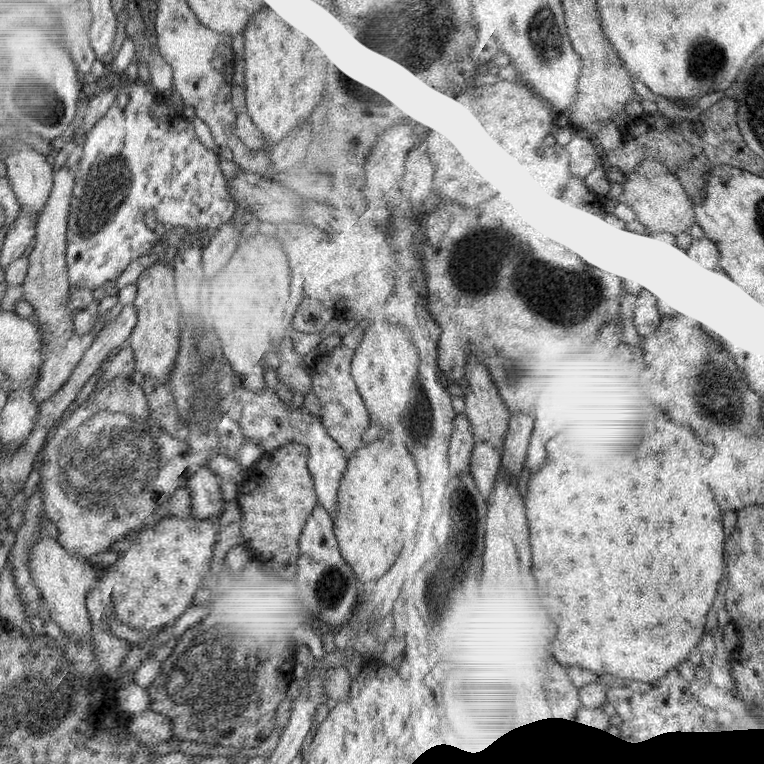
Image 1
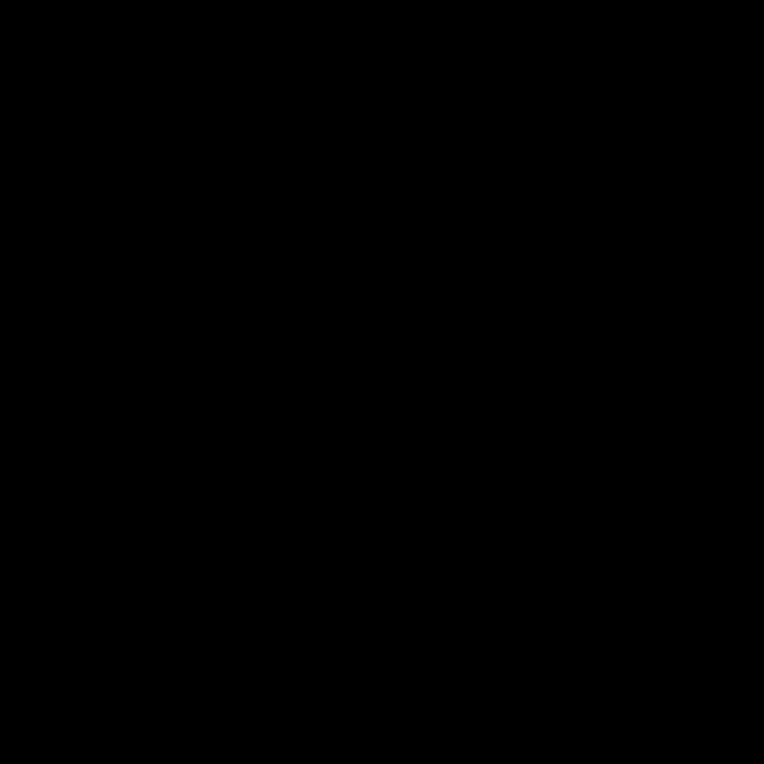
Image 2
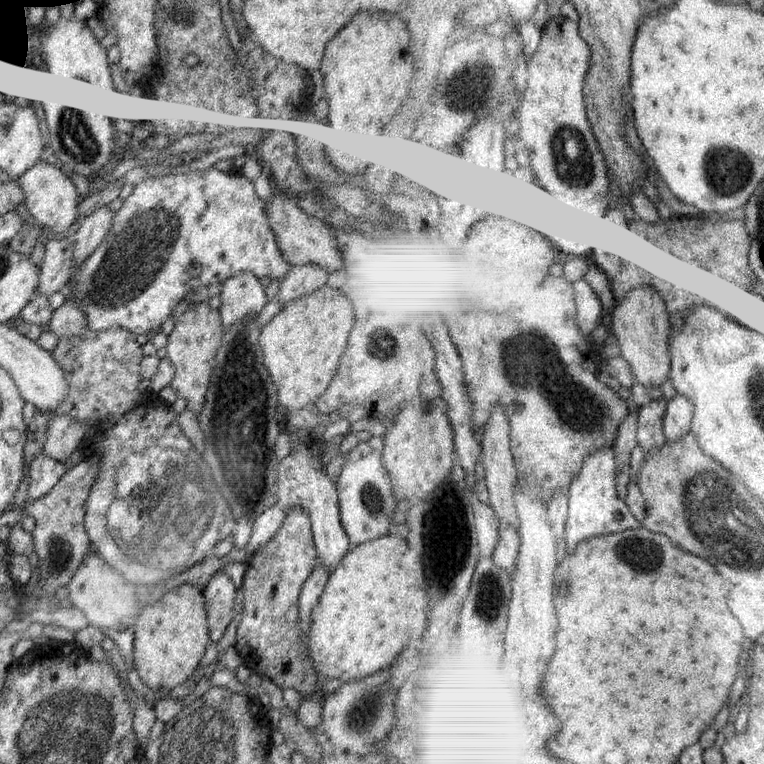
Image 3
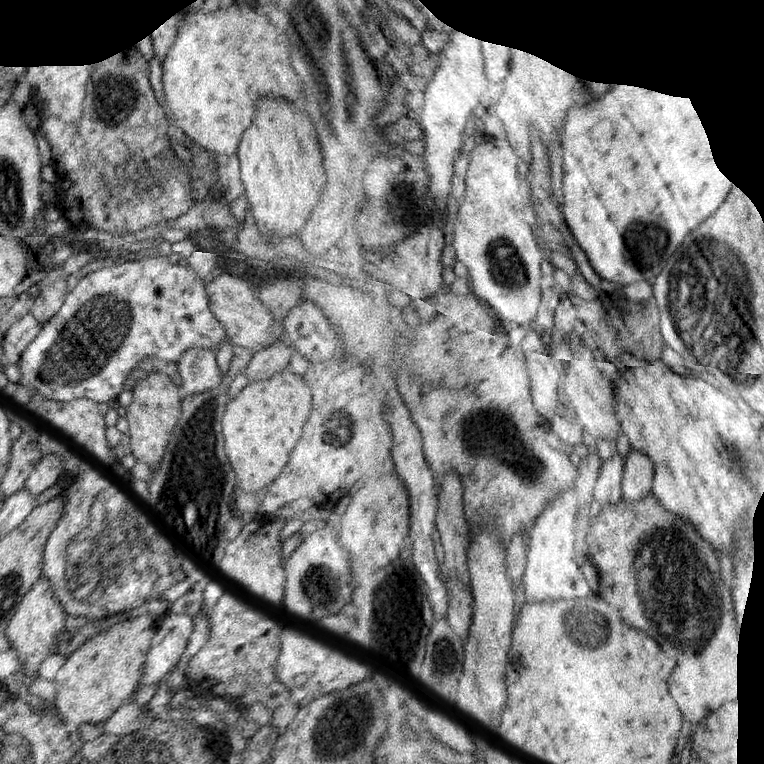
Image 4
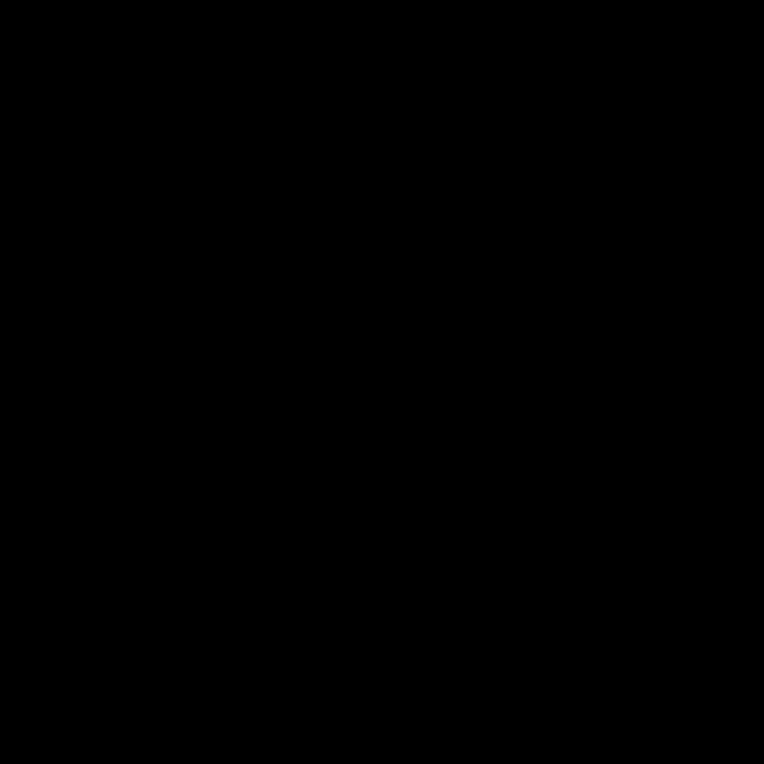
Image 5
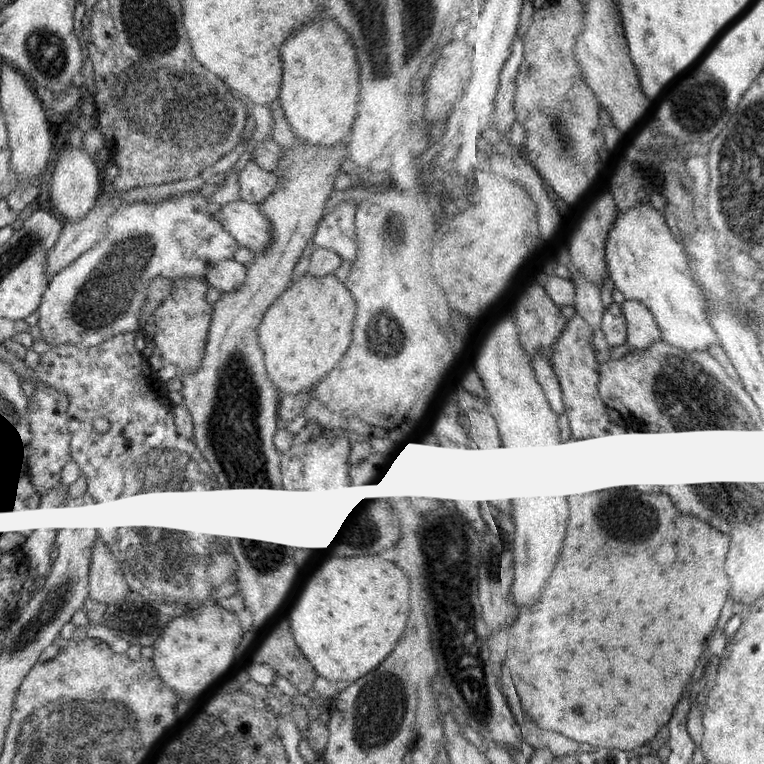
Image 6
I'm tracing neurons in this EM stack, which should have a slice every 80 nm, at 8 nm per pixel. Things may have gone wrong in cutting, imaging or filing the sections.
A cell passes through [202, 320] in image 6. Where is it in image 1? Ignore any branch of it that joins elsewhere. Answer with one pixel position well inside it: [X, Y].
[157, 337]

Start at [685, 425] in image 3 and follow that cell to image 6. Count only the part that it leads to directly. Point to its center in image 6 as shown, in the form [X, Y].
[644, 330]

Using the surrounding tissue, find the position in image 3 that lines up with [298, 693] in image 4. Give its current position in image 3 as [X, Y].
[322, 679]

